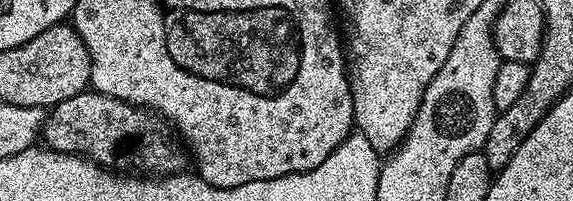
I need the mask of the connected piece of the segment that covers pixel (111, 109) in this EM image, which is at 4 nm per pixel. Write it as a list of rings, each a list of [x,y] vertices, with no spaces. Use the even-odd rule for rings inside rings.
[[[94,90],[73,94],[65,102],[55,105],[43,117],[41,140],[46,147],[55,152],[74,152],[77,156],[86,156],[94,164],[101,164],[108,170],[134,170],[139,174],[154,174],[156,177],[179,174],[188,167],[189,153],[182,143],[171,141],[172,133],[167,133],[164,121],[156,113],[137,108],[134,104],[106,96]]]

